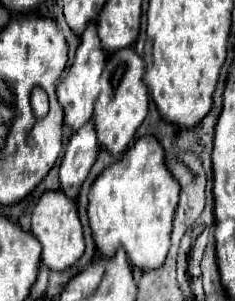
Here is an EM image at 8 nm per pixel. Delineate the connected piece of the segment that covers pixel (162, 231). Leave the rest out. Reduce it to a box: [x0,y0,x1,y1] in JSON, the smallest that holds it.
[87,136,179,268]

